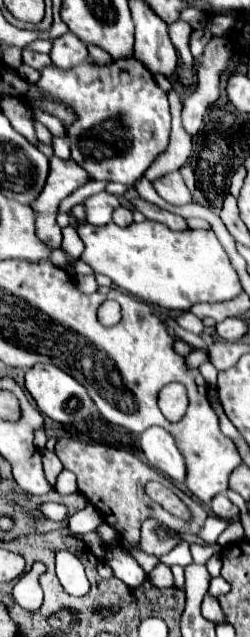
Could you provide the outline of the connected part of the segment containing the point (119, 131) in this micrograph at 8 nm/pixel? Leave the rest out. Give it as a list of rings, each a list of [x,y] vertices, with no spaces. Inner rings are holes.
[[[136,58],[114,60],[108,66],[80,64],[68,70],[44,66],[36,86],[42,96],[48,96],[52,102],[74,112],[76,120],[66,124],[66,138],[70,142],[72,158],[94,180],[120,182],[132,188],[134,182],[144,176],[152,158],[168,146],[168,96],[156,86],[148,68]]]

